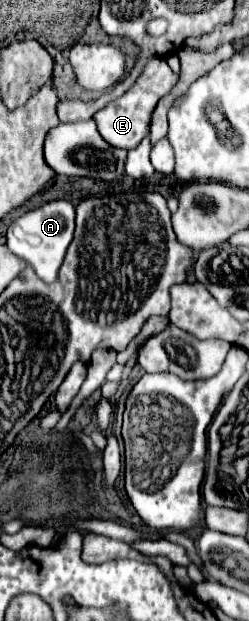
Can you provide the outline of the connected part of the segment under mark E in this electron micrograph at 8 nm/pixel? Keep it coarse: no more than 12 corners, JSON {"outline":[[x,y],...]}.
{"outline":[[150,58],[120,100],[94,114],[114,148],[148,136],[152,110],[180,76]]}

